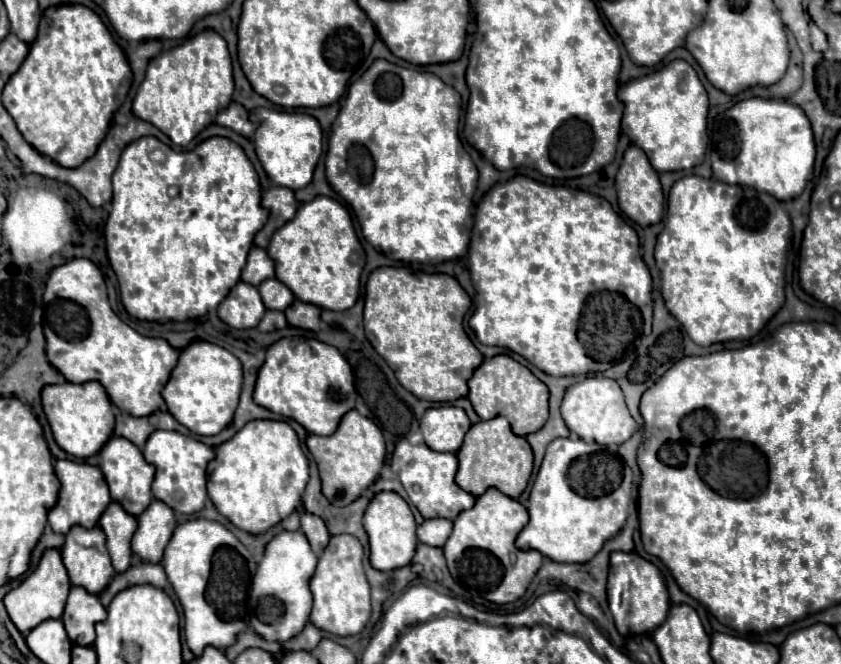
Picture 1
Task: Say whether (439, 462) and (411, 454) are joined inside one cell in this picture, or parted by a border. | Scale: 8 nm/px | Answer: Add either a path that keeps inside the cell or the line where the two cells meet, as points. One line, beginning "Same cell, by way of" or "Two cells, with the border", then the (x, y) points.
Same cell, by way of (425, 456)

